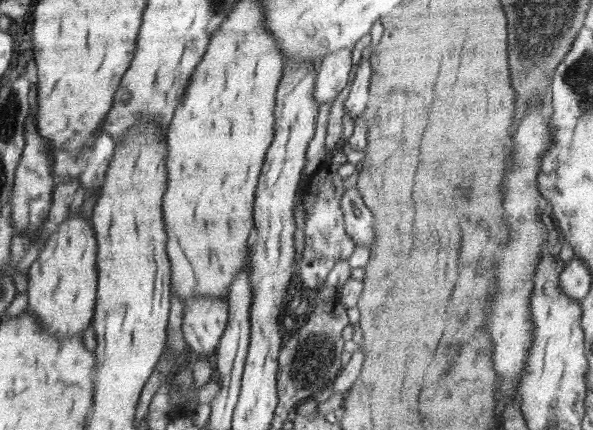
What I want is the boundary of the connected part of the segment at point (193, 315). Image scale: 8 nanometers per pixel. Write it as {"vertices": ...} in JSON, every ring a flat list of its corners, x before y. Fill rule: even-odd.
{"vertices":[[198,296,183,309,183,331,186,345,213,363,217,347,228,324,228,301]]}

